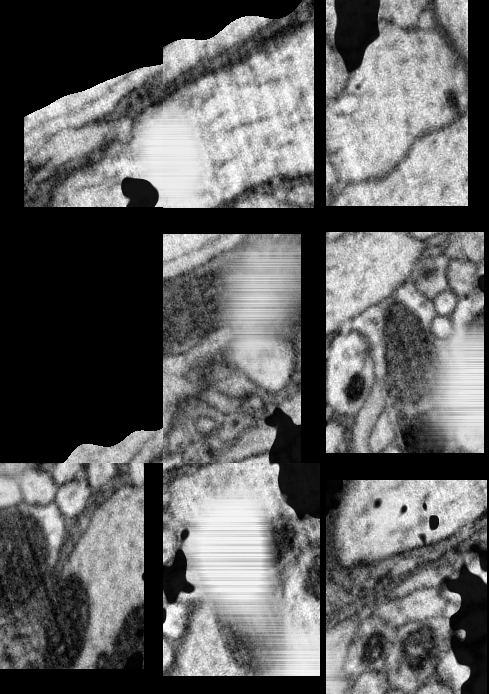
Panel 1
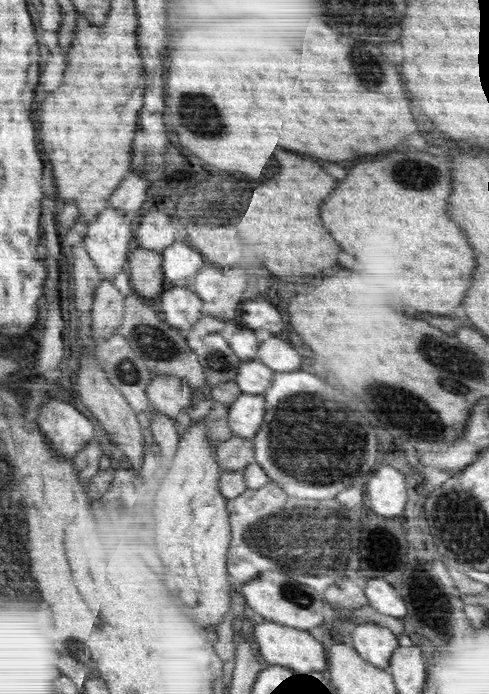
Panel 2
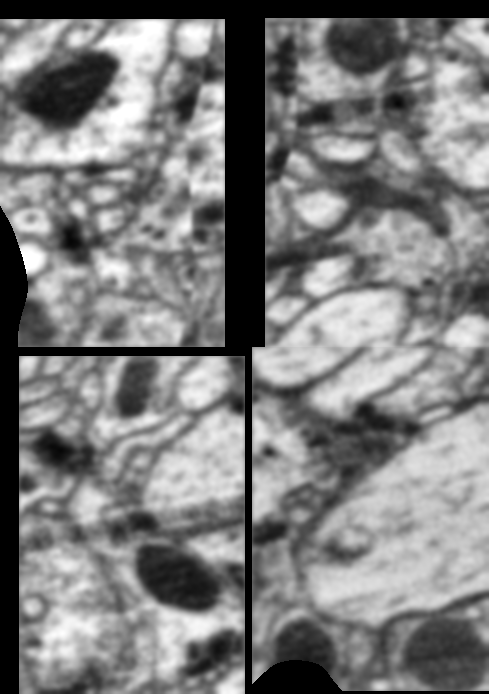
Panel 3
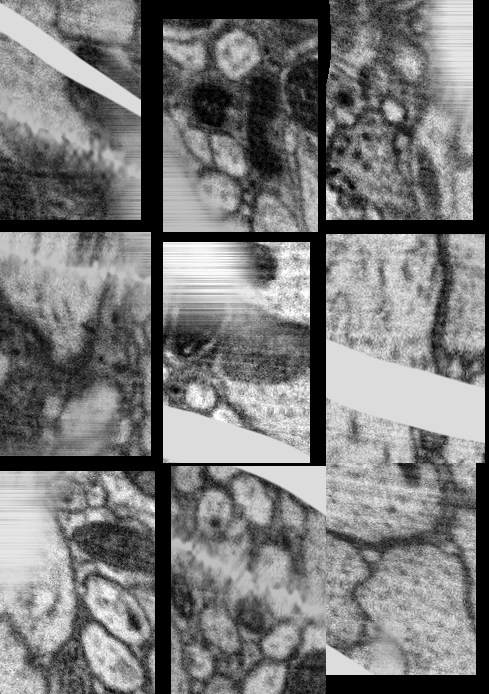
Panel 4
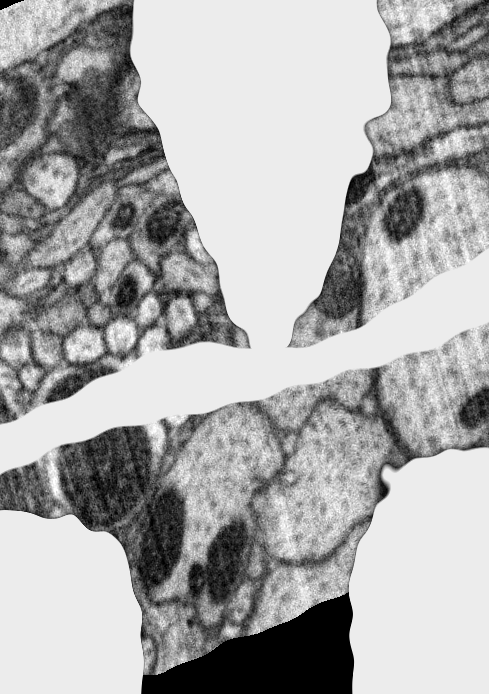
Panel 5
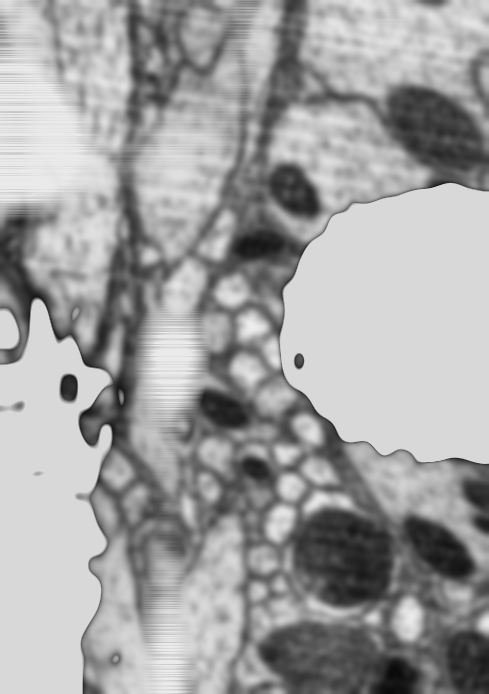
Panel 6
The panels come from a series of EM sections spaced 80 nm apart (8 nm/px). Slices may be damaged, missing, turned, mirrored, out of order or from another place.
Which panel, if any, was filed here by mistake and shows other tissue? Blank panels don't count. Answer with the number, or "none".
3

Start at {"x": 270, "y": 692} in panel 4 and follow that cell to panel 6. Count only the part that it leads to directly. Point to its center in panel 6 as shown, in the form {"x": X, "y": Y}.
{"x": 281, "y": 521}

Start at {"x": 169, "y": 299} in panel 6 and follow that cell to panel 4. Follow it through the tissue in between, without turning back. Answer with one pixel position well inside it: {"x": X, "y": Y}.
{"x": 465, "y": 449}

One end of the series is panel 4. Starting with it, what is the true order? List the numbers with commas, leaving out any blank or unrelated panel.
4, 1, 5, 2, 6

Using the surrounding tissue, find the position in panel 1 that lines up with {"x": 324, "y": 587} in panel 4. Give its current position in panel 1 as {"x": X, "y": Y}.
{"x": 102, "y": 523}

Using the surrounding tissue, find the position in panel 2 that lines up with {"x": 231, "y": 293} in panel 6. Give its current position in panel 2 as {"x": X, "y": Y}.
{"x": 160, "y": 228}

